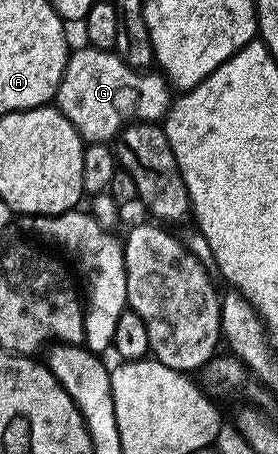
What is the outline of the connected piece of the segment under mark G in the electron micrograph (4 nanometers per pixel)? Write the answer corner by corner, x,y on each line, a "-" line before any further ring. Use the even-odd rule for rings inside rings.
86,48
68,56
53,102
84,142
111,143
122,134
124,125
162,122
173,100
173,90
162,73
129,67
110,49

